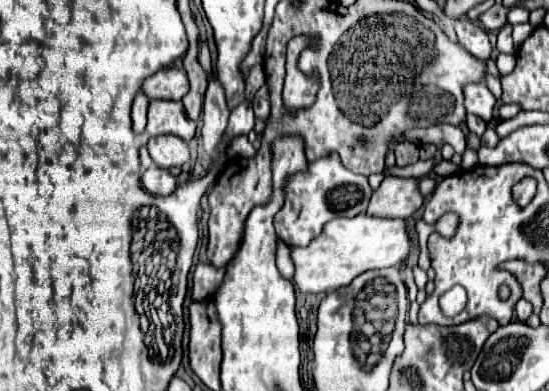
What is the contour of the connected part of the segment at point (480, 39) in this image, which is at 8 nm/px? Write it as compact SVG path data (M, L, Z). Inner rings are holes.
M458 19L456 35L460 45L477 59L486 61L492 57L492 43L480 25L474 25L470 19Z

